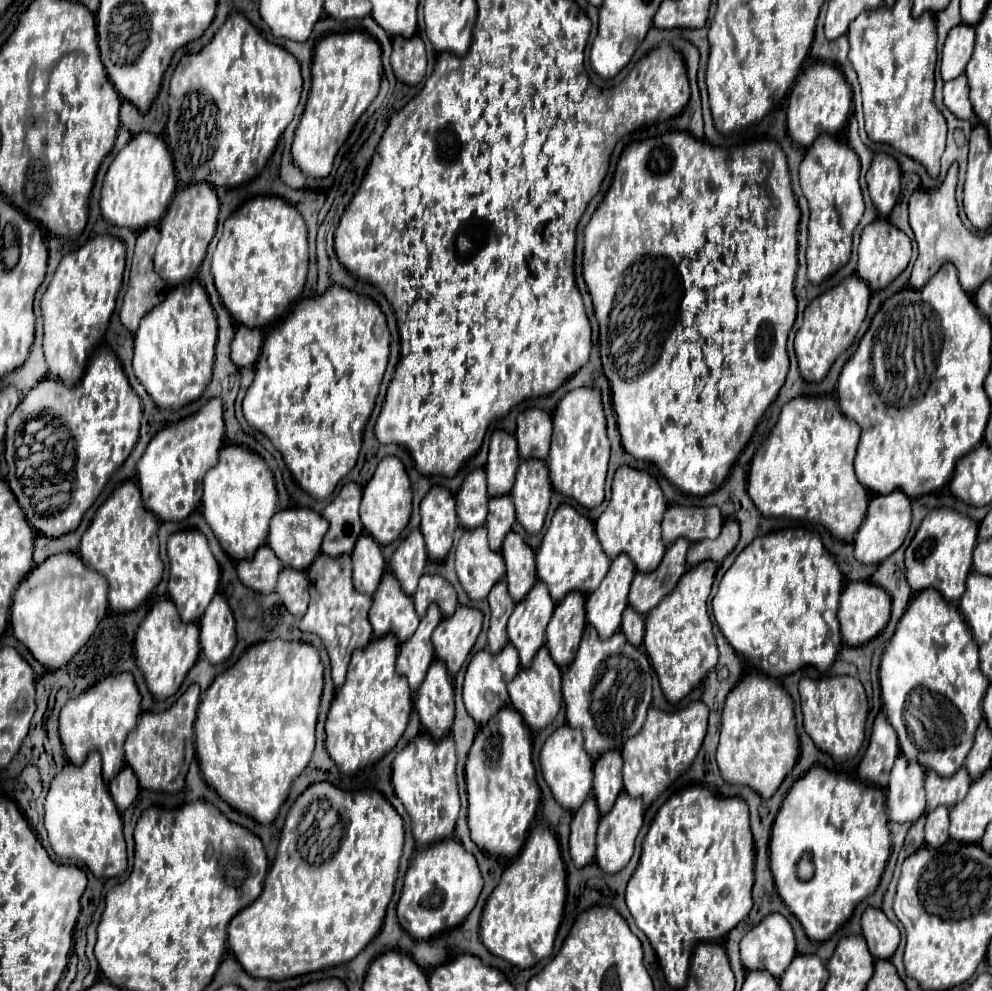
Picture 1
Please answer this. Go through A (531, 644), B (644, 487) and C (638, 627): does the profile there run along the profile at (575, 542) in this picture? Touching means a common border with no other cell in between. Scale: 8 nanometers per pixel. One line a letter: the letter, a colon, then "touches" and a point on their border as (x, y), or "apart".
A: touches (548, 590)
B: touches (600, 543)
C: apart

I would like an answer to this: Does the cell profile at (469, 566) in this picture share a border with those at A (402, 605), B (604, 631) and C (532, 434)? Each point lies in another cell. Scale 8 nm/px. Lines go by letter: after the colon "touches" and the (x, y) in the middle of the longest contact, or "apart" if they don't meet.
A: apart
B: apart
C: apart

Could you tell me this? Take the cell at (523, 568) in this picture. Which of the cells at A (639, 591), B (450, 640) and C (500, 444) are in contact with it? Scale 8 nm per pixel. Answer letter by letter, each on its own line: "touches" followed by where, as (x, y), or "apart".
A: apart
B: apart
C: apart

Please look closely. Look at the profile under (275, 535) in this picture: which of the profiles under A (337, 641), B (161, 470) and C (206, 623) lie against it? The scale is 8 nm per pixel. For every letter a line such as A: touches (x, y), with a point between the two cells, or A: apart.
A: touches (312, 562)
B: apart
C: apart

